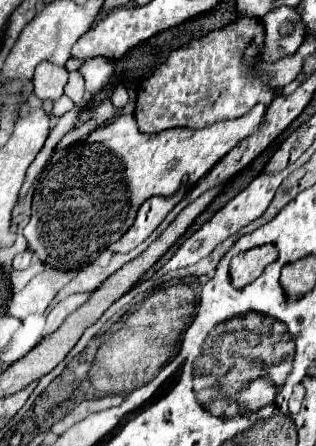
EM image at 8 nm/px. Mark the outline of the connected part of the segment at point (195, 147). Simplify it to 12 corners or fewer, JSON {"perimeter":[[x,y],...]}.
{"perimeter":[[265,105],[147,135],[133,115],[57,151],[29,249],[81,269],[153,195],[195,185]]}

